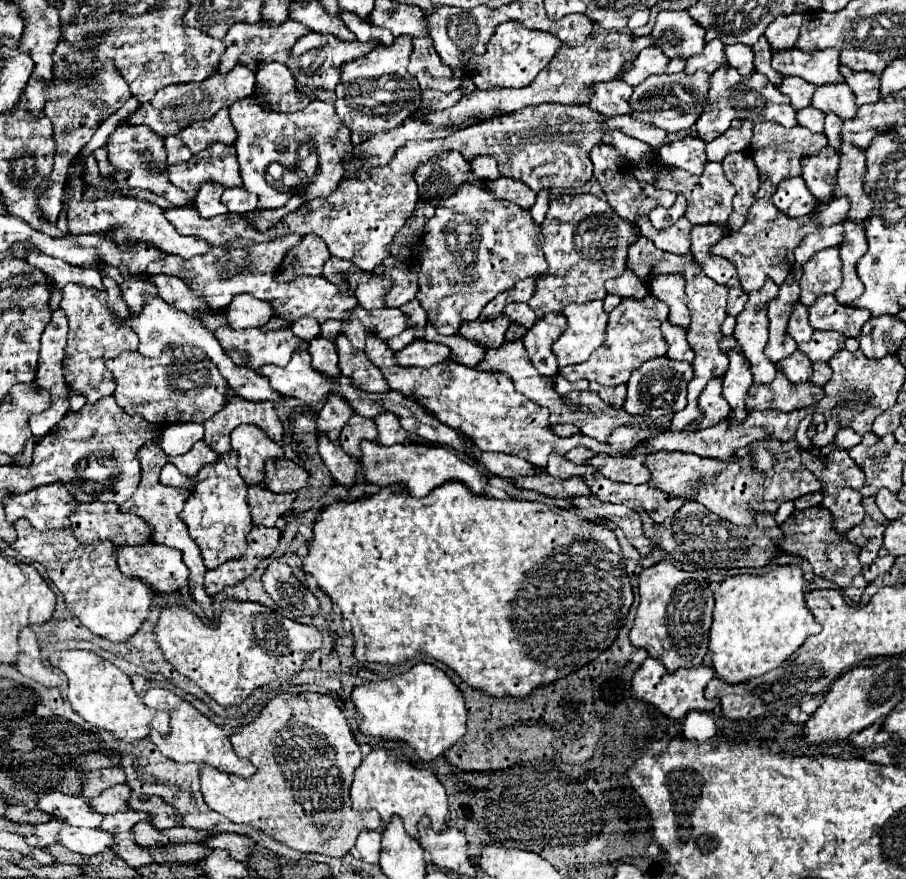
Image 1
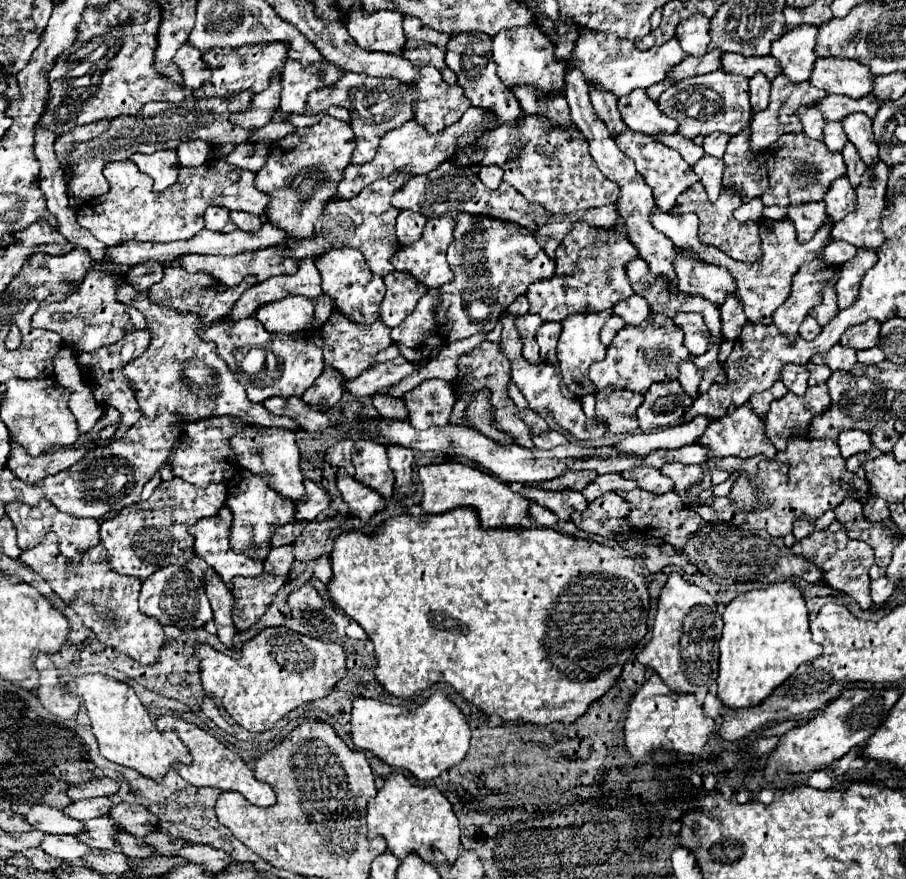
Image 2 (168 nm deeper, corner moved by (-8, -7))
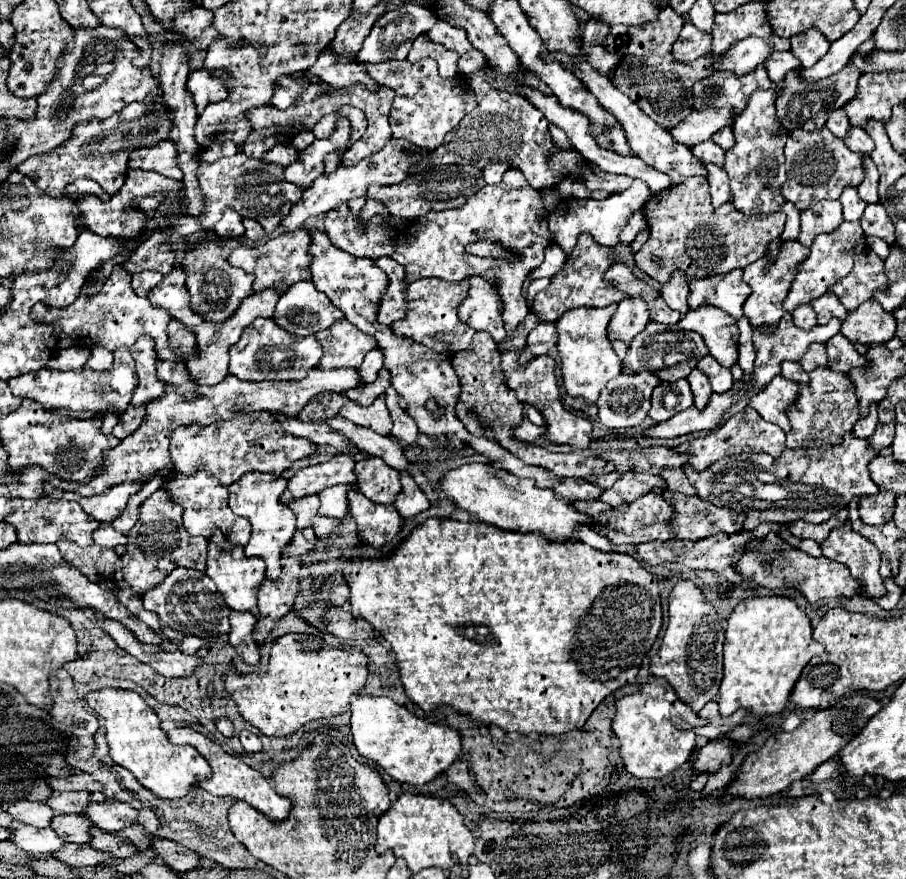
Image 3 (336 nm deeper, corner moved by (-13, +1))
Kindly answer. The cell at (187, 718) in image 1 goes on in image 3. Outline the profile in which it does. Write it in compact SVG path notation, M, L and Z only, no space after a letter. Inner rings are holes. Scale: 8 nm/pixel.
M184 726L184 728L174 728L170 734L168 734L170 742L172 744L188 744L188 746L194 746L200 756L212 766L212 772L214 776L212 778L206 778L202 780L200 788L204 788L206 792L212 792L214 796L230 796L234 800L244 800L248 802L252 808L256 808L258 812L262 812L264 816L268 816L272 822L282 822L288 818L290 814L290 800L286 796L280 796L274 786L272 786L272 780L264 778L258 770L246 766L238 756L230 756L226 754L218 744L214 744L212 740L208 740L206 736L202 736L200 732L196 732L192 726Z

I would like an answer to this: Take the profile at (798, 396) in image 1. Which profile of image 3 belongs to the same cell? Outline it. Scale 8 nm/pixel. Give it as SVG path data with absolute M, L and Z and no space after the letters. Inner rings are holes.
M816 368L810 372L810 382L802 386L798 402L788 410L792 430L786 434L788 448L818 448L832 446L844 440L846 432L852 432L858 414L858 396L854 394L854 382L848 374L834 372L830 368Z

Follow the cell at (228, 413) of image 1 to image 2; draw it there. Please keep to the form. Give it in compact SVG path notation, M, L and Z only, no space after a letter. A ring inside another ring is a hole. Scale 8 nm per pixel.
M247 424L241 432L237 432L229 440L233 452L235 452L235 462L251 472L261 472L271 476L271 486L281 494L287 496L289 500L303 500L305 492L301 486L303 474L299 470L299 448L295 442L295 434L287 428L265 428L257 424Z

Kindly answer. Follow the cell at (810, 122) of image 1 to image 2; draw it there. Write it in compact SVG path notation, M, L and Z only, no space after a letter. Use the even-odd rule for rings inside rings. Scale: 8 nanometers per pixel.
M827 122L823 128L823 142L829 150L841 150L847 142L847 136L841 128L841 122Z

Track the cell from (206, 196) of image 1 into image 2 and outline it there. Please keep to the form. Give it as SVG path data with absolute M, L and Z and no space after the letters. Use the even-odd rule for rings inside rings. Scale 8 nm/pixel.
M209 206L205 212L205 228L215 232L233 232L237 226L229 220L229 210L219 206Z

